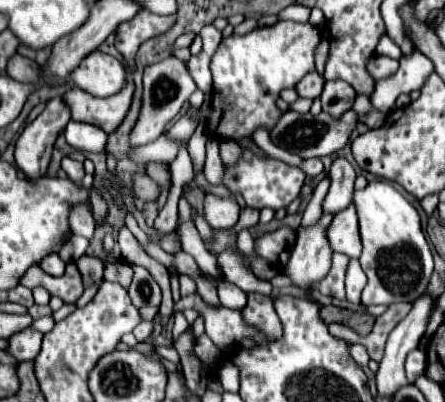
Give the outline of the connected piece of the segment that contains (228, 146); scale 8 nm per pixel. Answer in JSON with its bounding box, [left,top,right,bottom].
[220,141,242,165]

